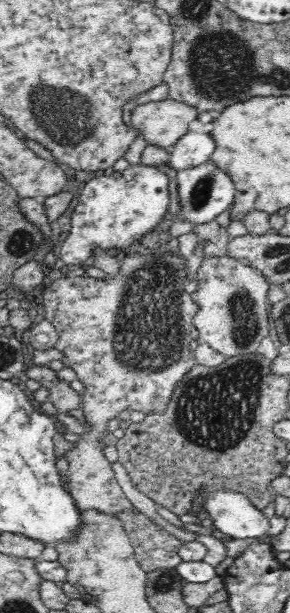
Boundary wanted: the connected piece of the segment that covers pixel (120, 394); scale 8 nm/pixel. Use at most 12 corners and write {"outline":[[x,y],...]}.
{"outline":[[126,254],[42,292],[88,430],[64,454],[82,512],[138,513],[108,423],[164,414],[194,369],[182,255]]}

